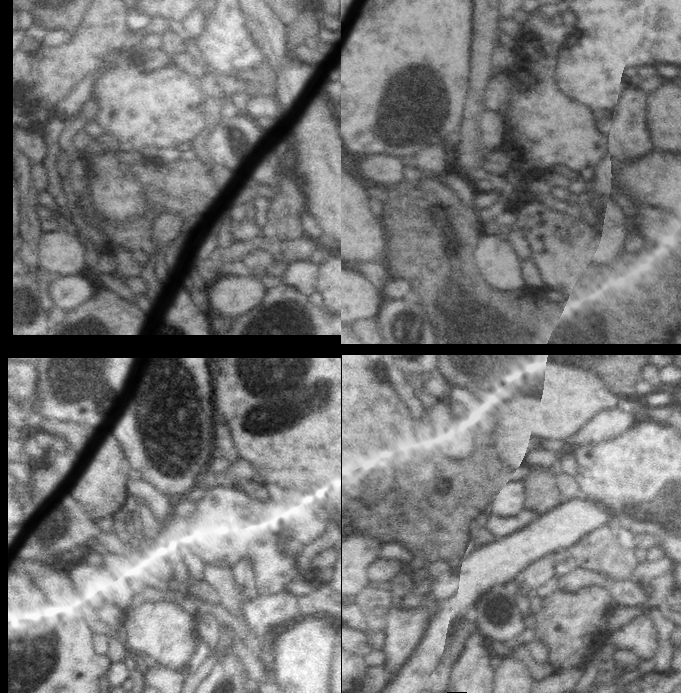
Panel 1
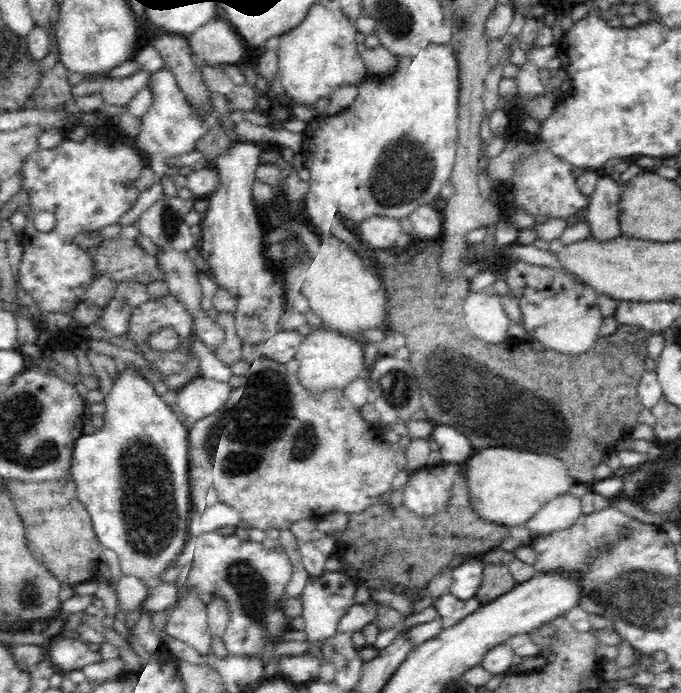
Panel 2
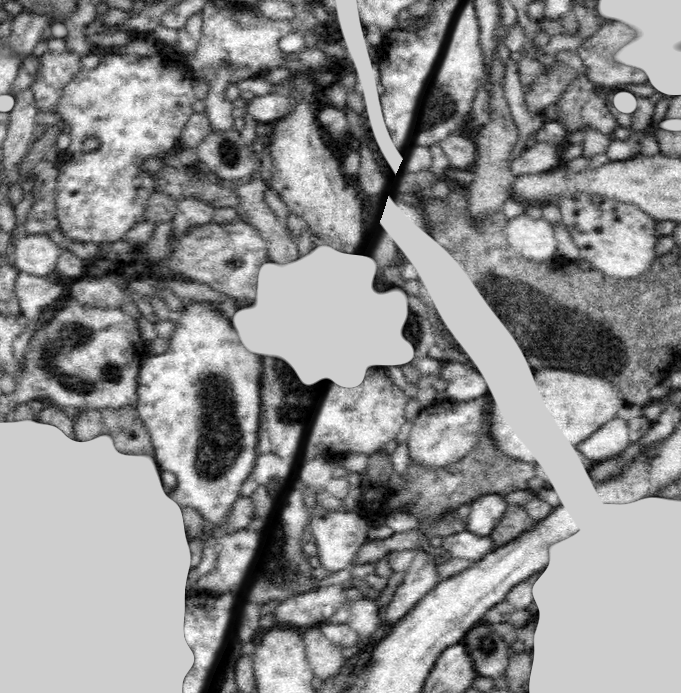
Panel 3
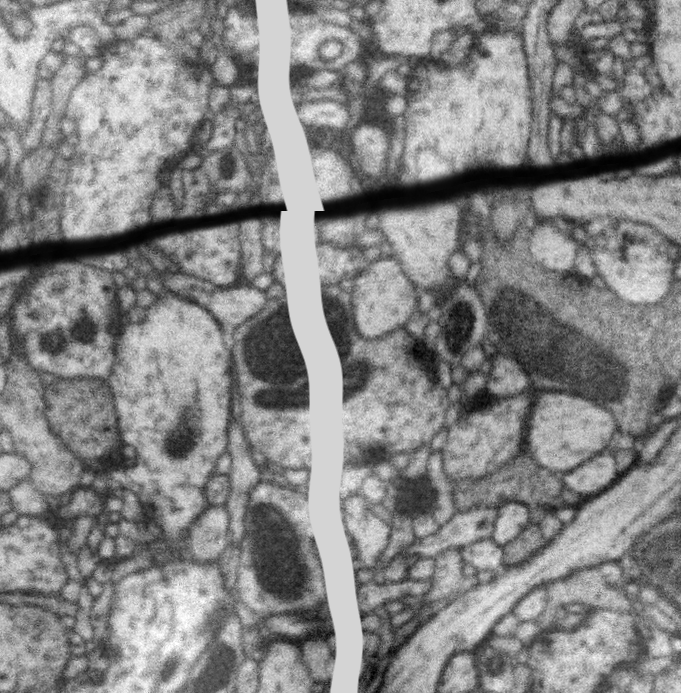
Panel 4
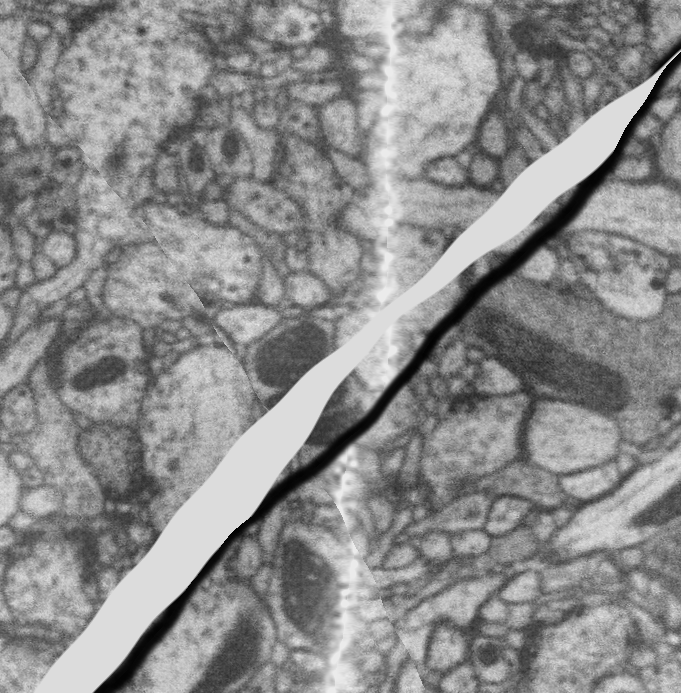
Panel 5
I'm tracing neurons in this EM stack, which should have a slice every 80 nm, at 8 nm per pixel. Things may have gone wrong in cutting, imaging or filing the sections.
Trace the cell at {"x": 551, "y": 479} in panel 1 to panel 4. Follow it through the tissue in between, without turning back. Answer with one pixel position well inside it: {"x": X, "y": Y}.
{"x": 531, "y": 541}

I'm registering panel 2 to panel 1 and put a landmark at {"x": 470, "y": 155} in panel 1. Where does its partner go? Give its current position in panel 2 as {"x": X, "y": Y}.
{"x": 459, "y": 210}

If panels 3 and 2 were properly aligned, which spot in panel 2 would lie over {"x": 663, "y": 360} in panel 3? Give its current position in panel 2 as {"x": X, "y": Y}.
{"x": 614, "y": 440}

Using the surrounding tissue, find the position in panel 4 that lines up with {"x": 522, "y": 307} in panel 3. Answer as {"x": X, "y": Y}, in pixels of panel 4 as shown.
{"x": 530, "y": 321}

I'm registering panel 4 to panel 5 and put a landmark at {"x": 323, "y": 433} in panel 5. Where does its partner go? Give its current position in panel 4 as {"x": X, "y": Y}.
{"x": 287, "y": 401}

